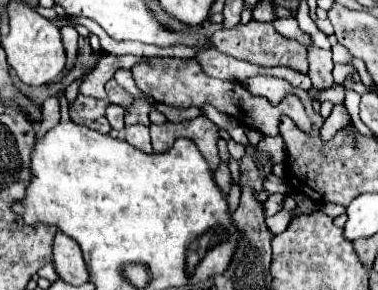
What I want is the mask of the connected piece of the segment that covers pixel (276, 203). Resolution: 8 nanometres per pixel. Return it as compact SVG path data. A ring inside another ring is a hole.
M270 194L268 200L264 202L264 206L266 206L266 216L274 216L276 212L280 212L280 210L282 210L282 200L284 200L282 194Z

